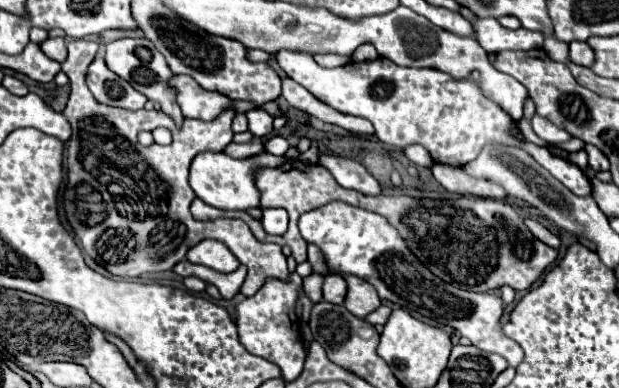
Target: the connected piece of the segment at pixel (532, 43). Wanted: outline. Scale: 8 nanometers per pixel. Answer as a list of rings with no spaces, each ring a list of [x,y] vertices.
[[[479,18],[473,24],[477,32],[477,42],[485,52],[503,52],[503,50],[531,50],[541,48],[543,34],[529,30],[503,30],[495,18]]]

